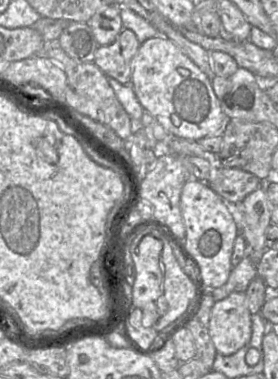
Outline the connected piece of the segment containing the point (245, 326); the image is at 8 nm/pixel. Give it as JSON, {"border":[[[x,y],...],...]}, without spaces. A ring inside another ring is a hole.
{"border":[[[234,292],[228,297],[215,302],[210,312],[209,335],[218,354],[229,356],[246,346],[252,334],[252,314],[247,307],[245,292]]]}

